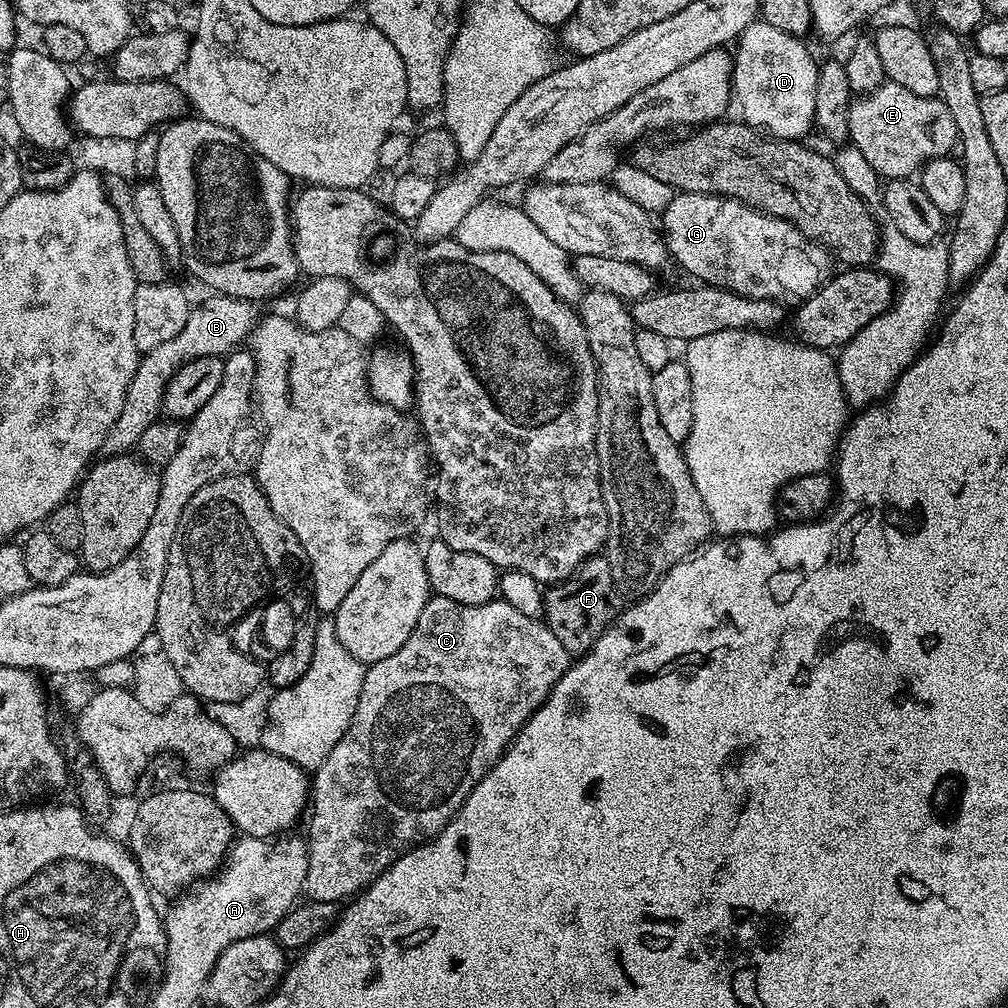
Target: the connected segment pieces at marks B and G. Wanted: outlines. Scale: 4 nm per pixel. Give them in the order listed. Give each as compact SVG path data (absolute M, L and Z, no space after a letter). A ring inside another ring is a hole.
M219 294L210 296L204 304L189 311L186 325L174 338L143 353L140 365L136 367L134 378L126 390L122 414L116 419L114 426L110 426L110 434L106 434L104 439L103 455L123 456L131 453L139 445L142 434L146 434L149 426L161 415L164 392L173 374L196 357L221 357L237 349L241 345L239 343L251 335L260 318L257 308L259 307L250 300Z
M676 192L671 202L664 207L662 219L664 219L662 235L664 237L664 245L668 247L669 257L671 257L673 261L677 260L677 262L696 279L693 281L699 282L701 285L709 288L725 288L734 294L742 294L746 298L754 298L755 300L771 300L773 298L781 298L780 296L800 296L799 298L807 298L821 288L834 272L834 267L832 268L834 260L828 249L816 243L815 240L810 240L807 236L803 236L789 220L783 220L777 216L760 212L758 209L744 204L741 200L735 200L729 196L715 196L709 192Z

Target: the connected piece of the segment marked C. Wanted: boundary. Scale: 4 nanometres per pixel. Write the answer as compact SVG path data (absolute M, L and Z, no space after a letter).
M433 595L402 647L390 658L367 665L358 710L338 746L326 754L311 777L307 899L347 901L377 880L404 852L433 840L466 802L470 790L497 764L520 727L539 710L569 663L566 646L554 638L547 623L514 610L510 602L497 598L482 606L466 606Z

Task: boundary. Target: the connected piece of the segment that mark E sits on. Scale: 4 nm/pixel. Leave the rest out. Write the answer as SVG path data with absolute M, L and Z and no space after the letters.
M891 82L853 99L848 107L848 140L851 147L862 150L862 158L870 162L877 177L888 180L915 177L929 160L948 156L958 144L956 123L943 100L919 96Z

